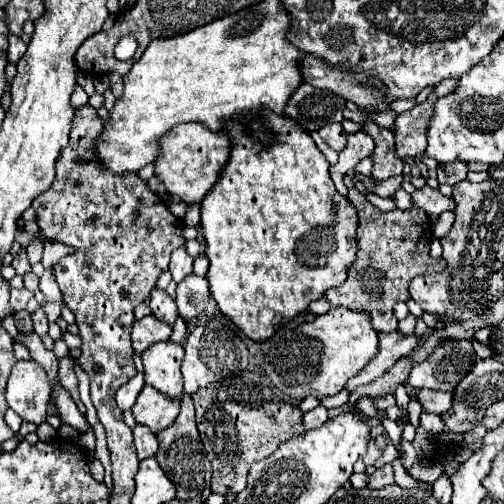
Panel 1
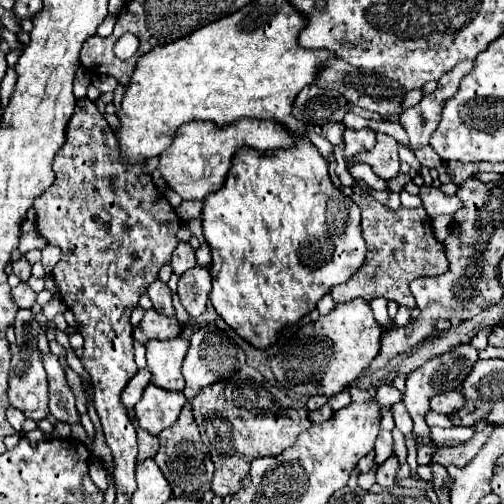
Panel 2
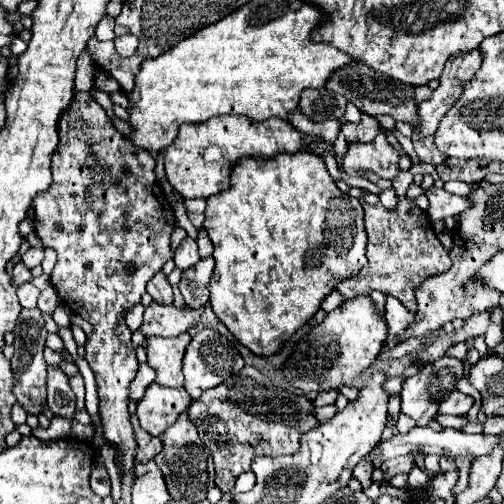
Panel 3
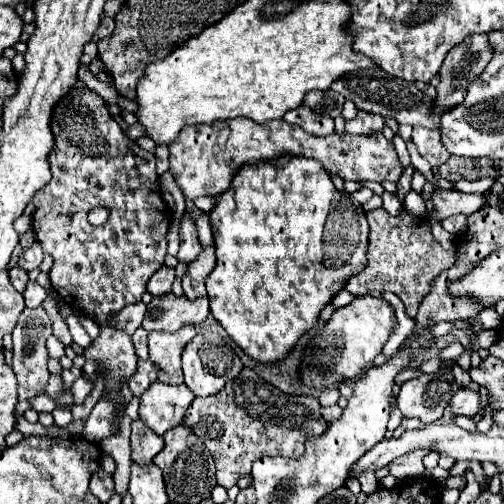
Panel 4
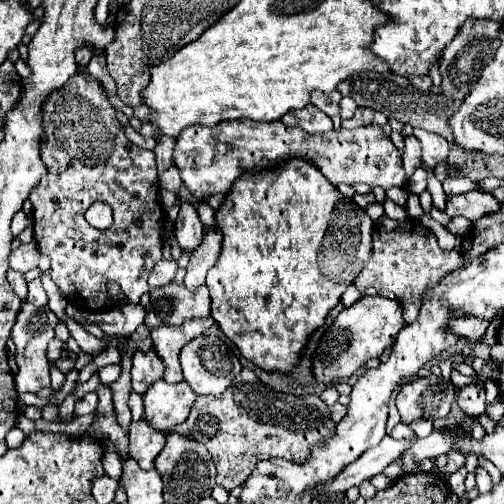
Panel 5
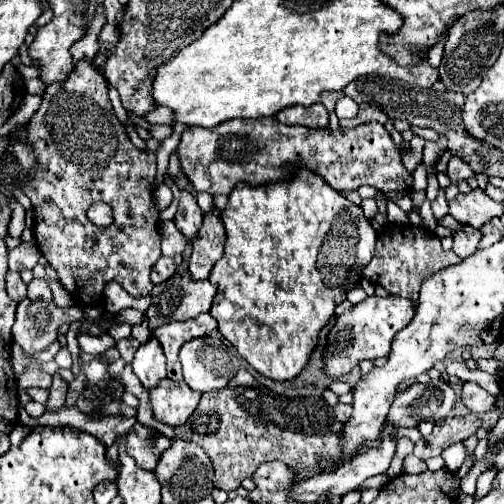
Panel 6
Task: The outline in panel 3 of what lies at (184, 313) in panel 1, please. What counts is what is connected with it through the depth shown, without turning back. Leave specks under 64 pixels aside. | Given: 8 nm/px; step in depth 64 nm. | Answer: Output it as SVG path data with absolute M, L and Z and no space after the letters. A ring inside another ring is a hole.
M204 258L196 266L182 272L182 280L178 288L188 308L196 310L208 304L208 284L210 284L212 270L214 270L214 258Z

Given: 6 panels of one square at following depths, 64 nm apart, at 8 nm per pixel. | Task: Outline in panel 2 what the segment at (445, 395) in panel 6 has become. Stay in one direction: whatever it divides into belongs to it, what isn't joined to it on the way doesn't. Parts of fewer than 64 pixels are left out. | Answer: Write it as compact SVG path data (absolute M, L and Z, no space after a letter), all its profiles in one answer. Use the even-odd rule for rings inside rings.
M460 344L456 346L452 352L442 354L442 356L434 356L432 360L428 360L424 366L420 366L418 370L414 370L412 374L408 374L406 378L406 396L404 396L404 404L408 414L414 420L414 432L416 436L420 436L420 440L424 440L424 436L430 436L430 428L424 422L424 414L430 410L428 402L432 396L440 394L440 392L448 392L448 390L458 390L460 384L464 382L464 378L470 374L472 366L478 360L478 350L470 344Z

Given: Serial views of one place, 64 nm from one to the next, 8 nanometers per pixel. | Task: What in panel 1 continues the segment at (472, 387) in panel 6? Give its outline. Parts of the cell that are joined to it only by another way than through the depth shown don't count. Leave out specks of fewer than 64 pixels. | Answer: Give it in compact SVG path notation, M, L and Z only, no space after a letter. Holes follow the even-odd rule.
M404 384L404 388L406 388L406 394L410 398L416 396L420 400L422 410L426 410L426 412L440 414L452 406L452 394L450 392L436 392L436 390L424 390L424 388L420 392L412 392L412 388L408 388L406 384Z

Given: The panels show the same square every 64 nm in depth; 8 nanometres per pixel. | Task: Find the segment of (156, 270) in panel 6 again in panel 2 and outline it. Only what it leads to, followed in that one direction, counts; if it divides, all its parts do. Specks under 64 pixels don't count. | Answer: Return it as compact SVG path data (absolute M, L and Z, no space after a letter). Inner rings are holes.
M160 280L152 282L148 288L148 296L150 296L152 308L156 308L156 312L160 312L164 316L174 316L176 310L172 306L172 294L164 282L160 282Z

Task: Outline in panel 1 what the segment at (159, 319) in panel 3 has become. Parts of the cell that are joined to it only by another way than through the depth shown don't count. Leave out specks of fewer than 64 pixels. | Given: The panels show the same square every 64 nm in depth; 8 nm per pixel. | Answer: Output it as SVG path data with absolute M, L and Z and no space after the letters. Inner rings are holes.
M152 314L134 322L132 326L132 348L134 354L142 354L150 344L168 340L172 334L172 326L156 320Z

